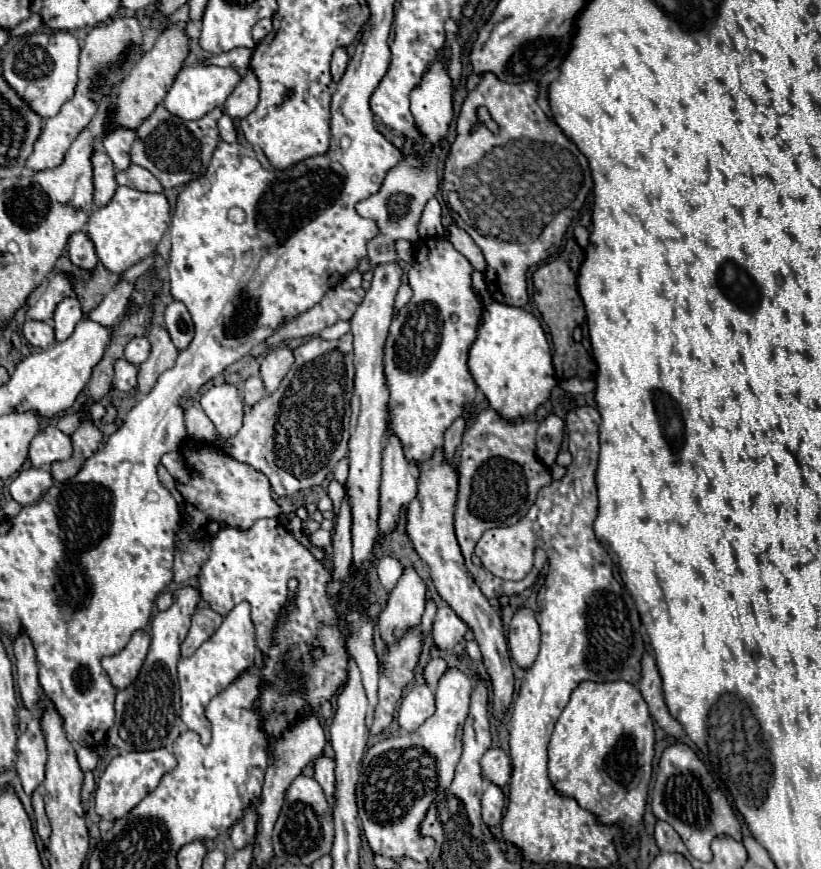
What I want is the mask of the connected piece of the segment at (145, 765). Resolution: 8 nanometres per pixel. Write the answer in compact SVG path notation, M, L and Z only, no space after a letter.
M166 748L148 750L148 752L128 752L128 754L114 756L96 786L96 814L112 822L118 818L124 818L126 814L130 814L134 806L138 806L138 802L146 794L150 794L158 786L160 778L174 766L176 766L176 758Z

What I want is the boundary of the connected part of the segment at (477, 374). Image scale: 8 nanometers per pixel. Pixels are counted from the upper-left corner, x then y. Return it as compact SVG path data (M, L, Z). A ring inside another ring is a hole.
M492 302L484 308L482 324L478 328L478 338L470 346L468 368L470 368L470 374L474 376L476 386L488 398L490 408L498 410L498 414L502 414L502 418L506 418L508 422L522 422L522 418L534 416L536 408L540 404L544 404L544 400L548 400L552 388L558 384L558 380L554 378L550 346L546 342L540 322L524 308L506 306L506 304L498 304L498 302Z

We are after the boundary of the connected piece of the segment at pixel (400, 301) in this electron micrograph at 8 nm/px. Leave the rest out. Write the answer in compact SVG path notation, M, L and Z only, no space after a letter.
M404 282L401 284L398 290L398 293L395 298L395 308L400 310L402 307L406 306L406 302L410 302L410 298L412 298L412 288Z

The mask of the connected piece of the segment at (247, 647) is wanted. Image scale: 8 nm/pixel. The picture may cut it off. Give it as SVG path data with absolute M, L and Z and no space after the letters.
M240 602L234 606L222 620L220 628L210 640L206 640L192 656L180 658L178 678L180 678L180 696L182 696L182 722L200 734L202 742L210 742L210 724L204 716L206 704L220 694L232 680L236 680L244 670L252 668L258 656L256 646L256 628L250 620L250 606Z

